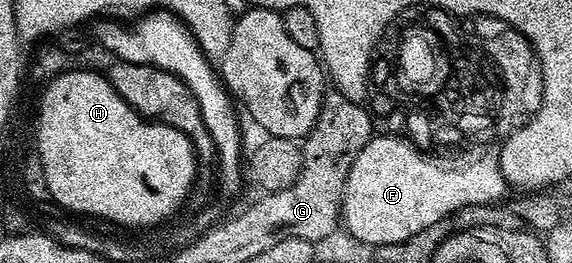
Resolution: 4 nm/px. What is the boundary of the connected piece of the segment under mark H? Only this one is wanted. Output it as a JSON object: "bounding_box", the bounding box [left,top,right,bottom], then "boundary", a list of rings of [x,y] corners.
{"bounding_box":[36,70,196,230],"boundary":[[[73,70],[63,72],[47,85],[48,88],[44,94],[39,97],[38,102],[44,105],[43,120],[39,126],[40,143],[37,144],[36,152],[41,162],[41,168],[44,171],[46,186],[48,187],[51,199],[62,207],[69,208],[72,212],[81,212],[84,216],[97,216],[100,220],[109,220],[112,224],[121,224],[119,226],[124,230],[147,230],[153,226],[162,225],[171,217],[171,212],[181,203],[187,201],[189,192],[192,191],[192,182],[196,179],[196,152],[192,148],[192,143],[176,128],[171,128],[165,124],[158,124],[144,117],[132,109],[125,100],[110,86],[110,82],[105,76],[101,76],[95,70]]]}

